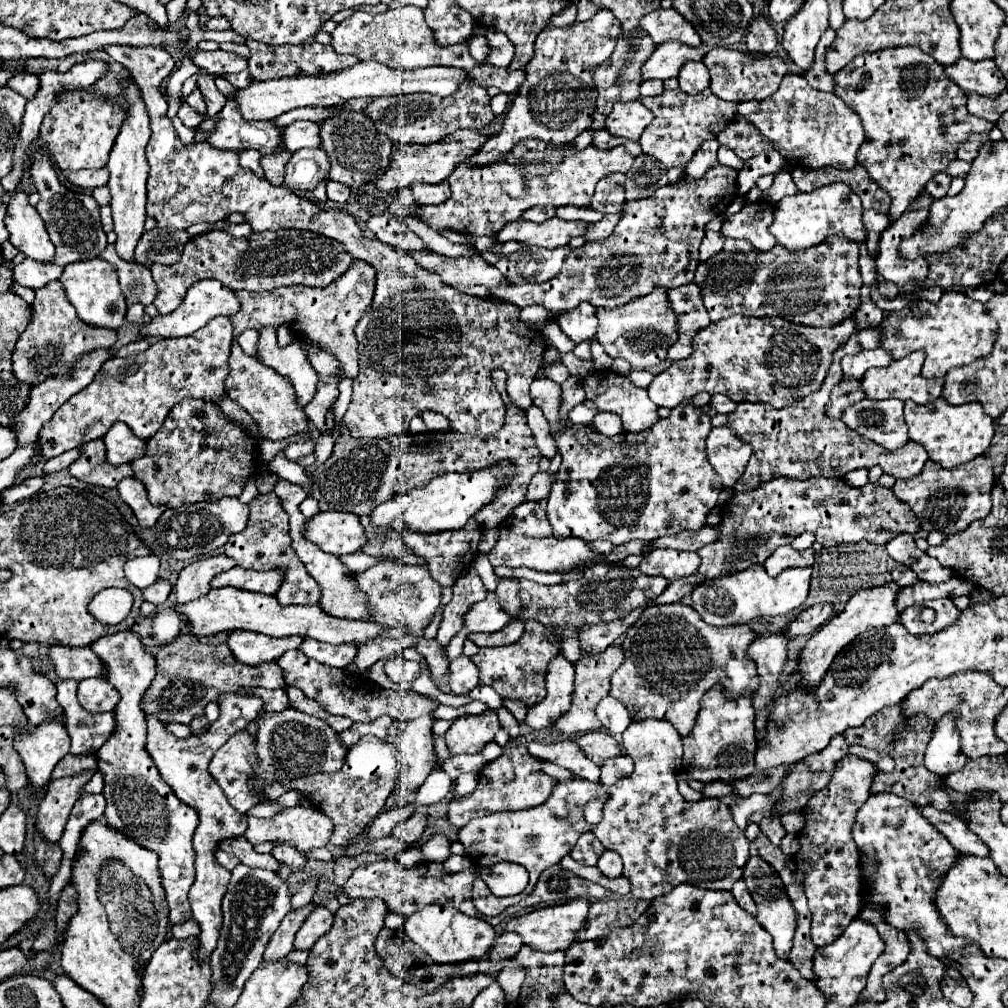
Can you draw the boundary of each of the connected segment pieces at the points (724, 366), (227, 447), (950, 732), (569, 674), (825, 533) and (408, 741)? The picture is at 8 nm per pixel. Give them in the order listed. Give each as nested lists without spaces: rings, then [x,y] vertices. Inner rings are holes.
[[[732,315],[700,329],[692,341],[694,353],[656,375],[648,385],[648,395],[658,407],[668,409],[702,391],[724,393],[736,403],[770,403],[782,409],[820,389],[832,353],[846,343],[850,333],[854,333],[854,319],[834,327],[804,327],[780,317]]]
[[[184,399],[168,413],[162,429],[146,443],[146,453],[130,461],[134,479],[142,481],[154,505],[180,507],[196,501],[216,501],[222,495],[238,497],[244,483],[258,469],[258,443],[230,425],[218,405],[202,399]]]
[[[946,715],[938,723],[938,727],[932,735],[932,741],[926,747],[924,765],[932,773],[944,777],[948,773],[962,769],[964,763],[968,761],[966,755],[962,755],[962,753],[958,755],[958,753],[960,753],[960,735],[954,727],[954,717]]]
[[[556,655],[546,669],[546,697],[542,702],[530,707],[524,723],[532,729],[550,727],[562,711],[568,711],[570,695],[574,683],[574,665],[562,655]]]
[[[780,477],[760,485],[758,489],[750,489],[750,493],[734,493],[726,503],[720,527],[720,539],[698,549],[698,555],[702,555],[698,573],[672,581],[658,599],[650,601],[650,605],[676,603],[704,579],[714,579],[722,573],[726,575],[742,571],[754,563],[764,563],[780,545],[790,545],[790,541],[804,531],[814,533],[816,541],[824,547],[856,543],[860,539],[884,545],[898,533],[916,533],[920,529],[920,521],[906,503],[894,497],[892,489],[884,489],[878,483],[866,483],[856,489],[836,477],[812,477],[806,481]]]
[[[424,715],[410,719],[408,727],[400,735],[396,747],[396,759],[402,767],[396,781],[396,789],[412,791],[418,789],[434,765],[434,739],[432,739],[434,717]]]

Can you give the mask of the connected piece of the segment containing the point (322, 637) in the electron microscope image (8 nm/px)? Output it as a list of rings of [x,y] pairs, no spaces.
[[[222,587],[212,589],[208,595],[200,597],[198,601],[190,601],[186,605],[174,603],[170,605],[172,611],[184,615],[190,625],[190,633],[198,633],[202,637],[210,637],[222,631],[234,631],[234,629],[248,629],[258,631],[272,637],[284,637],[284,635],[300,635],[300,637],[312,637],[324,643],[364,643],[368,639],[376,639],[384,627],[374,625],[372,621],[350,621],[350,619],[338,619],[330,617],[328,613],[322,613],[318,605],[280,605],[274,595],[262,595],[262,593],[250,593],[236,587]]]

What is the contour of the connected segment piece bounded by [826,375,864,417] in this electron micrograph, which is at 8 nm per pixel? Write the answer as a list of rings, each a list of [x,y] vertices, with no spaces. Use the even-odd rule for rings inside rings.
[[[844,375],[842,381],[830,393],[830,401],[826,405],[826,415],[828,417],[840,417],[844,407],[848,407],[860,399],[864,399],[864,391],[860,389],[860,381]]]

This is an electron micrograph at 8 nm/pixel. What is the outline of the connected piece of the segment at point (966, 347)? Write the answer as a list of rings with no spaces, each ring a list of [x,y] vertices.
[[[944,291],[938,303],[916,299],[900,311],[890,311],[874,329],[880,331],[880,347],[886,349],[892,359],[902,359],[914,351],[924,351],[926,361],[922,375],[926,379],[938,379],[952,367],[962,367],[978,357],[986,357],[992,351],[998,325],[984,313],[982,303],[968,299],[962,291]]]

